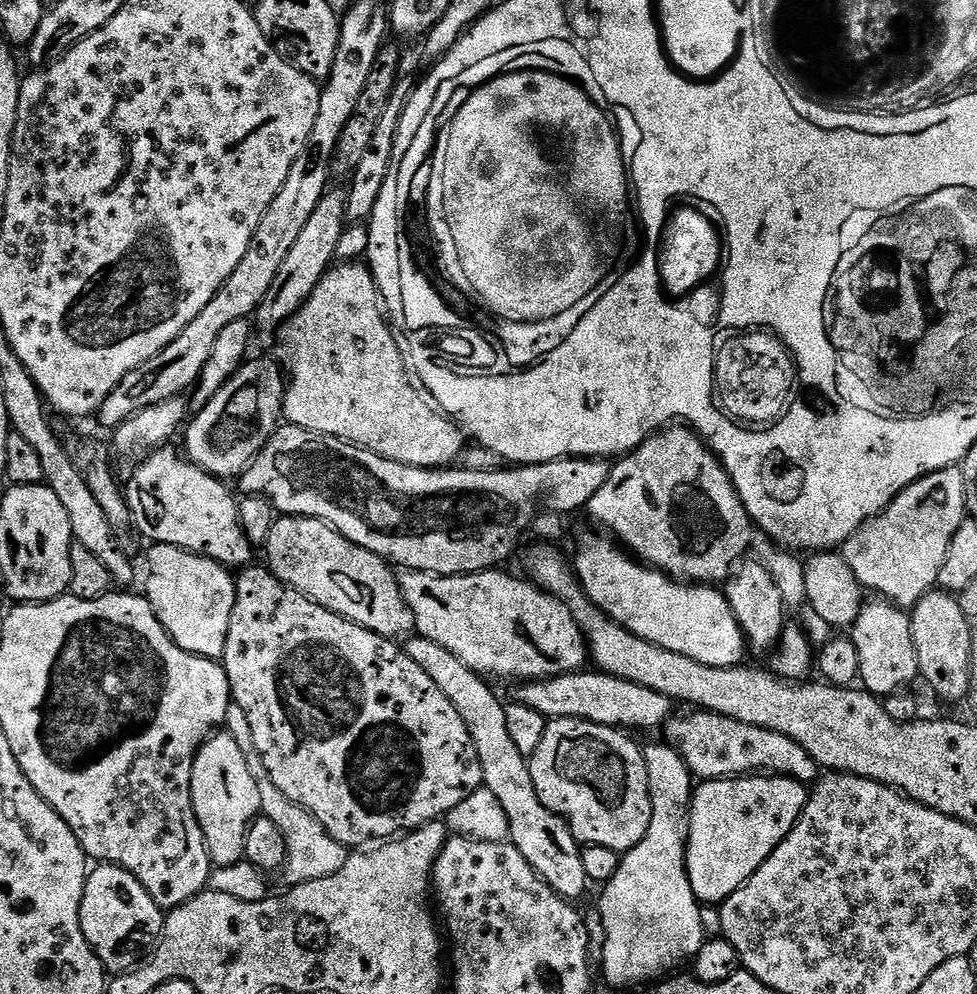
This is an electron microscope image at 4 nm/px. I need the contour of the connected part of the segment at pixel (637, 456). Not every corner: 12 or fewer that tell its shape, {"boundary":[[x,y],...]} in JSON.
{"boundary":[[665,426],[586,512],[633,557],[719,585],[754,525],[708,441]]}

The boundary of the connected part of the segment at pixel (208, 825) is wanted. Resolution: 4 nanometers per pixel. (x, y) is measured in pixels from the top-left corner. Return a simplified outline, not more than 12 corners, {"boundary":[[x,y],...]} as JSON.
{"boundary":[[232,736],[192,767],[192,801],[213,865],[241,863],[261,815],[258,782]]}

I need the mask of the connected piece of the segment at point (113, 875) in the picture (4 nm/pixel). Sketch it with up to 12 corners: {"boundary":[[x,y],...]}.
{"boundary":[[122,866],[84,882],[80,925],[109,973],[139,965],[165,913]]}

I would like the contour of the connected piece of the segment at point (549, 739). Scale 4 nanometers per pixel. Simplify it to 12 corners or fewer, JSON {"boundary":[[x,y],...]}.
{"boundary":[[548,720],[528,761],[546,810],[583,846],[650,830],[644,748]]}

